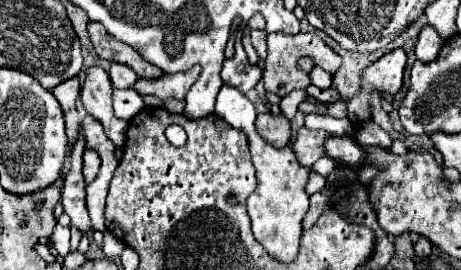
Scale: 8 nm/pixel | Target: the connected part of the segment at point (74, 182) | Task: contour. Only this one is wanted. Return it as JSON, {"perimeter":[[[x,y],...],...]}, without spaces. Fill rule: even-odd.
{"perimeter":[[[79,131],[75,145],[69,151],[69,163],[67,163],[67,171],[63,175],[61,205],[63,205],[65,213],[71,217],[73,227],[77,227],[81,231],[89,231],[91,221],[89,221],[89,213],[85,207],[85,179],[81,173],[83,151],[85,151],[85,137]]]}

